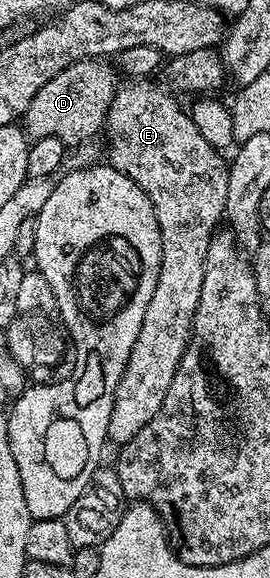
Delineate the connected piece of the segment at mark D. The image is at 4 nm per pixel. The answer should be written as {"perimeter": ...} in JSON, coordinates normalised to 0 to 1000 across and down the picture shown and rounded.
{"perimeter":[[[393,102],[270,107],[137,157],[78,202],[78,220],[115,242],[226,239],[226,246],[252,253],[319,251],[307,249],[319,242],[385,227],[396,192],[444,145],[448,131],[430,112]]]}

